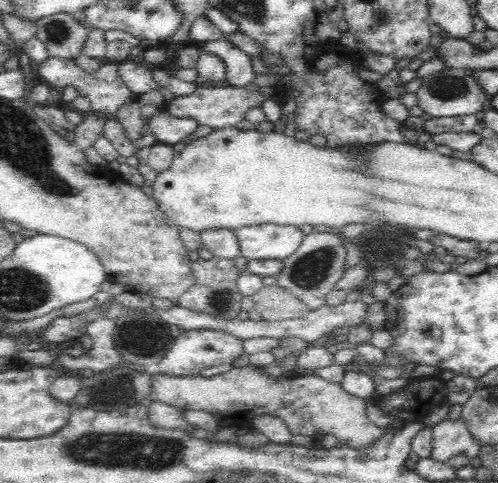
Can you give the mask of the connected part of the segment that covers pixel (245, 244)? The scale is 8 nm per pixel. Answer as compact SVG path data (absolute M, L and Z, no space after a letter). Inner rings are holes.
M258 224L234 230L240 256L246 260L286 260L300 246L305 235L295 226Z

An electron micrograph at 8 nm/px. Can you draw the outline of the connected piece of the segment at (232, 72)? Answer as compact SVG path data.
M226 37L200 44L202 52L208 52L221 59L226 67L225 79L229 85L244 87L254 84L254 70L251 58L237 48Z

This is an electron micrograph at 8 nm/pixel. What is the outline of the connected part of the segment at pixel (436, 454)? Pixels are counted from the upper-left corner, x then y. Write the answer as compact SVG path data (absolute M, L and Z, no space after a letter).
M447 416L432 427L432 431L432 454L429 457L432 461L449 463L460 454L465 454L470 461L478 457L481 446L474 441L462 418L452 421Z

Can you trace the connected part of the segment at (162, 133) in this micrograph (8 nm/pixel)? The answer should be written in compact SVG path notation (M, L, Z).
M165 108L161 109L158 114L150 118L150 133L164 145L171 145L179 148L183 145L184 138L190 138L199 124L191 118L178 118L168 113Z

